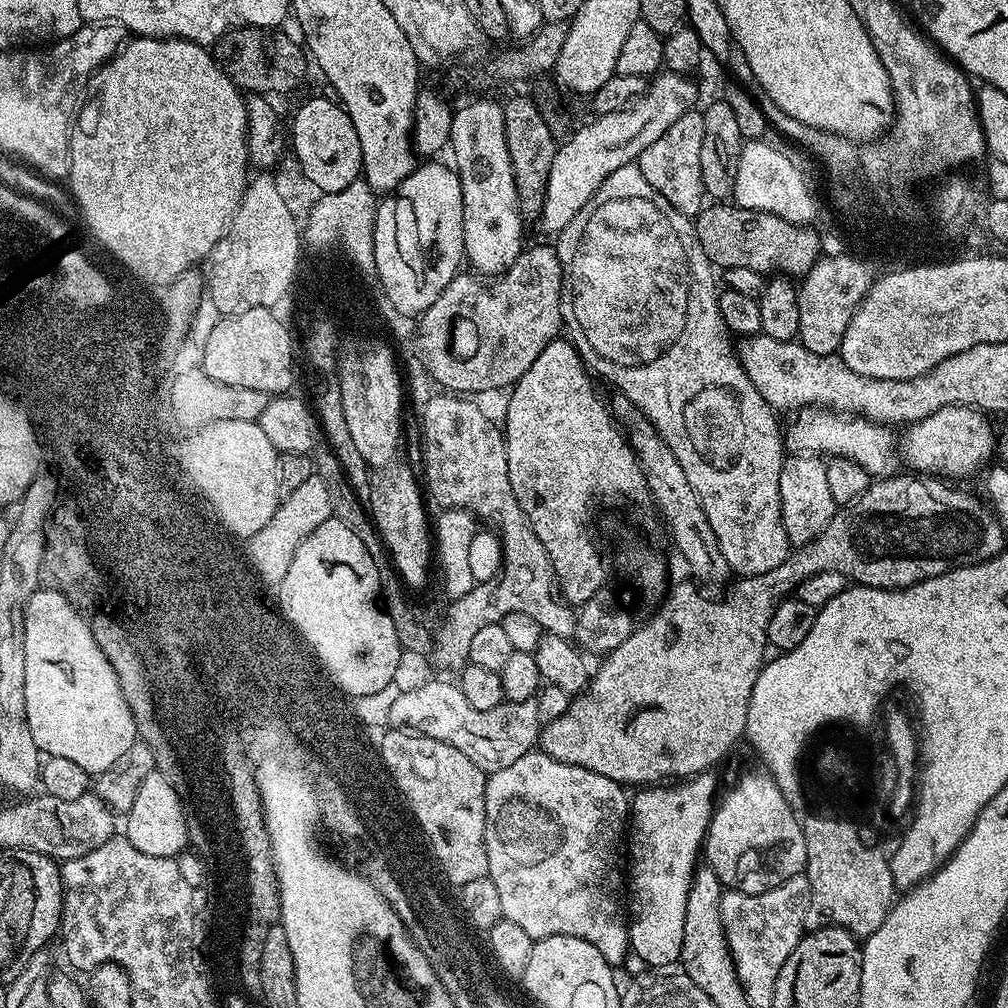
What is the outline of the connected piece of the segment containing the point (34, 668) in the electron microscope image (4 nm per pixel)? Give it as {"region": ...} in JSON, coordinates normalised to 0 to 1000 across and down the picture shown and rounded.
{"region":[[[36,586],[30,597],[24,602],[24,620],[26,621],[26,716],[30,716],[30,728],[44,750],[66,752],[69,756],[81,760],[89,768],[98,768],[105,764],[120,749],[129,744],[136,734],[135,717],[125,700],[125,692],[119,683],[115,683],[115,674],[111,672],[111,663],[103,659],[103,651],[95,647],[87,623],[75,615],[75,607],[52,591],[52,587]]]}

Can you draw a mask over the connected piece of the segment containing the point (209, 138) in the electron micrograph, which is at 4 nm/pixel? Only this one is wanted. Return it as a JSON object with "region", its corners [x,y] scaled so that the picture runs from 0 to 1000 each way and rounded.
{"region":[[[153,36],[128,39],[119,51],[107,63],[102,63],[98,71],[94,72],[95,88],[92,89],[91,96],[87,100],[84,98],[78,104],[77,114],[69,127],[67,137],[69,169],[65,182],[71,186],[70,197],[72,199],[75,197],[75,202],[79,205],[88,228],[95,233],[95,238],[104,246],[104,251],[110,255],[114,250],[119,250],[118,254],[123,254],[123,258],[127,258],[127,262],[131,262],[131,266],[135,266],[135,270],[139,270],[146,281],[151,284],[152,282],[166,284],[187,266],[194,266],[206,257],[214,241],[223,232],[227,218],[241,195],[242,188],[248,182],[244,95],[216,63],[215,57],[213,55],[210,57],[206,52],[209,51],[203,45],[193,44],[191,40]]]}

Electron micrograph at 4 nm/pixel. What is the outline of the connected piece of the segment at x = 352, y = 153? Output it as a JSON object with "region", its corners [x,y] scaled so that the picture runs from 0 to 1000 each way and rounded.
{"region":[[[311,93],[291,113],[288,147],[294,150],[293,162],[304,177],[308,177],[323,192],[343,188],[343,185],[358,178],[361,162],[355,129],[351,129],[351,121],[347,121],[344,111],[336,102],[324,100],[316,93]]]}

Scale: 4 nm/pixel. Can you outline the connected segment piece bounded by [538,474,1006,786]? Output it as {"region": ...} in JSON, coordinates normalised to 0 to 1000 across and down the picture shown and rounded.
{"region":[[[886,471],[884,474],[873,474],[862,479],[855,489],[844,500],[834,503],[828,510],[825,517],[815,526],[803,540],[791,543],[783,547],[782,553],[776,558],[776,562],[768,562],[768,565],[760,565],[760,569],[751,571],[736,571],[729,577],[723,578],[711,591],[705,591],[705,586],[699,585],[693,578],[671,579],[668,578],[662,584],[658,592],[659,600],[651,607],[648,615],[643,615],[639,623],[632,622],[622,628],[616,639],[610,640],[598,652],[595,664],[586,668],[582,684],[570,691],[564,697],[562,708],[558,712],[550,712],[543,715],[536,723],[536,733],[534,735],[535,745],[541,746],[546,752],[554,756],[562,756],[569,760],[577,760],[581,764],[589,764],[589,768],[597,768],[609,776],[620,780],[647,780],[652,776],[663,776],[668,772],[682,772],[692,770],[696,766],[709,763],[710,757],[729,740],[738,730],[740,720],[740,708],[744,704],[744,688],[748,685],[748,677],[752,677],[754,664],[759,657],[756,653],[757,642],[762,638],[762,614],[764,609],[774,599],[775,595],[785,592],[791,581],[800,573],[808,569],[819,569],[819,565],[831,565],[831,569],[841,572],[842,576],[859,583],[902,583],[916,575],[922,575],[928,571],[934,571],[939,567],[945,567],[948,563],[956,563],[959,560],[973,560],[976,556],[986,554],[992,548],[997,547],[998,529],[994,526],[992,516],[988,509],[975,495],[963,492],[960,488],[944,488],[943,479],[933,474],[914,474],[912,471],[905,472]]]}

